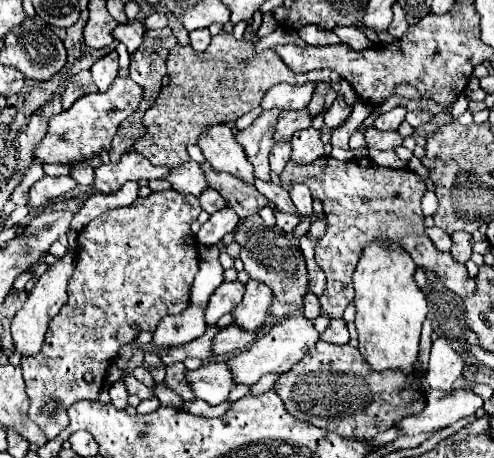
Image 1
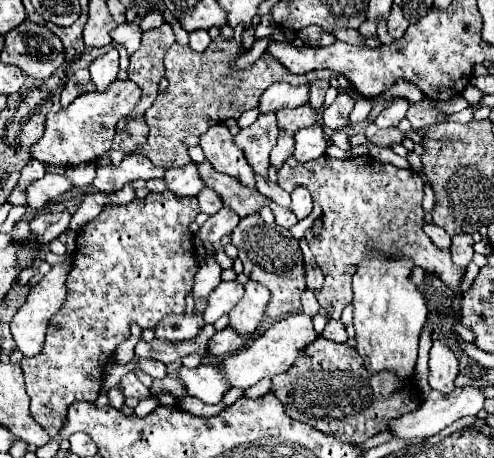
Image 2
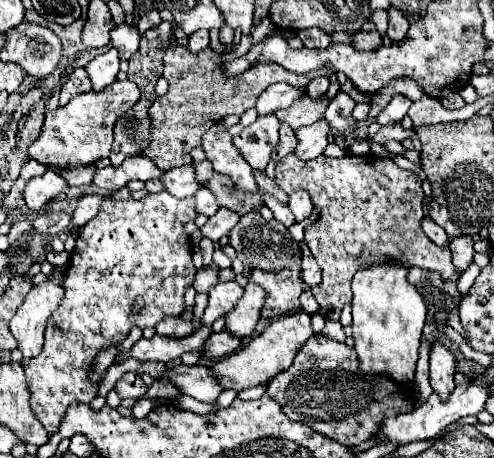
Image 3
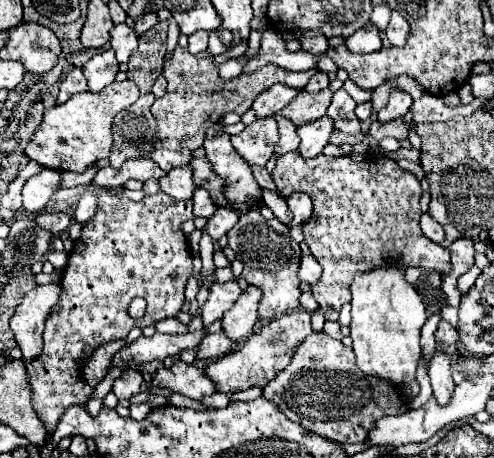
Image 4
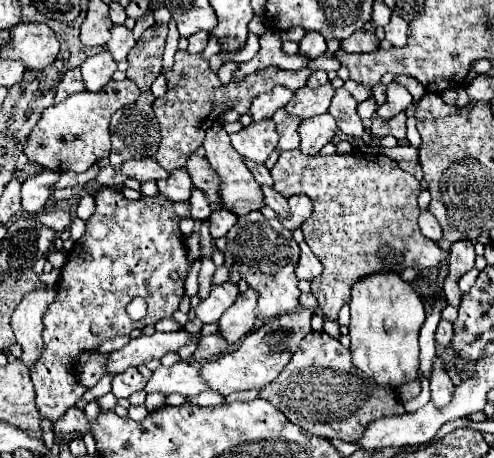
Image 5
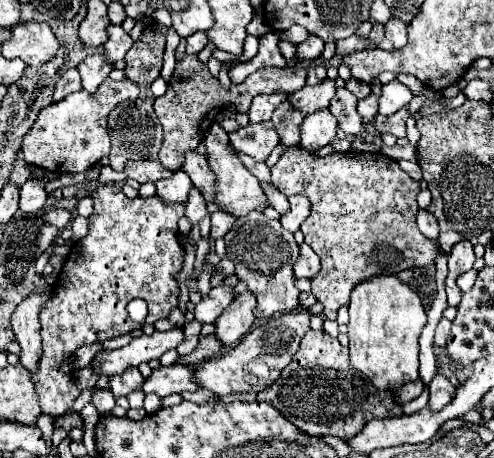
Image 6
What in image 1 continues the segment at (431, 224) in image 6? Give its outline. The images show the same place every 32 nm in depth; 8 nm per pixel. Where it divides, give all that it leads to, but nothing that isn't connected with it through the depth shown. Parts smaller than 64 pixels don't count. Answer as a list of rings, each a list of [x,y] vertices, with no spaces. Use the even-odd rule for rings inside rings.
[[[432,226],[432,228],[426,228],[426,234],[428,234],[428,238],[434,242],[434,246],[438,248],[438,250],[442,250],[442,252],[448,252],[450,250],[450,236],[442,230],[442,228],[436,228],[436,226]]]

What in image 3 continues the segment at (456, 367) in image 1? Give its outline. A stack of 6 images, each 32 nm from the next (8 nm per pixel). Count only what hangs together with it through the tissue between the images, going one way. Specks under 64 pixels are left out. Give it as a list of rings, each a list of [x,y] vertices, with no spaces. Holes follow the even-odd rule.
[[[440,342],[430,352],[430,384],[442,402],[448,400],[454,388],[454,356]]]

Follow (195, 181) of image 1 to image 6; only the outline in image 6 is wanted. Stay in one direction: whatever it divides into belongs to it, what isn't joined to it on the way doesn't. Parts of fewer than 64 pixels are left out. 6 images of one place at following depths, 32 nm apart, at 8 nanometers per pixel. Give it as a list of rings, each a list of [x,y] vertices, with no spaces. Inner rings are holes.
[[[176,170],[172,178],[156,182],[156,196],[164,200],[164,204],[176,204],[188,198],[190,188],[192,188],[192,182],[188,180],[188,174]]]

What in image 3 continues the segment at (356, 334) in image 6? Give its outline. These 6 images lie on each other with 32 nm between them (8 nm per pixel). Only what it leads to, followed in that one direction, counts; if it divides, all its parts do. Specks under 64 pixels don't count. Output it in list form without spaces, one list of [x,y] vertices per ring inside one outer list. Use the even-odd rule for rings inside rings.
[[[378,264],[356,272],[352,280],[352,338],[360,370],[388,376],[398,384],[414,380],[426,306],[420,292],[406,280],[406,266]]]

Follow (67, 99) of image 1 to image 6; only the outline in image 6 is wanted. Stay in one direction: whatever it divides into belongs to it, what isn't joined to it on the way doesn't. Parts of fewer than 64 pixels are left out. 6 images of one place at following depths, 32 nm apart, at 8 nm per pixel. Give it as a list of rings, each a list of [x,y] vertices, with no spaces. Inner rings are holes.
[[[70,68],[70,70],[66,70],[66,72],[60,76],[60,80],[54,84],[52,100],[58,102],[58,100],[62,100],[64,96],[68,96],[68,94],[72,94],[72,92],[78,92],[78,90],[82,90],[80,74],[76,72],[76,68]]]

